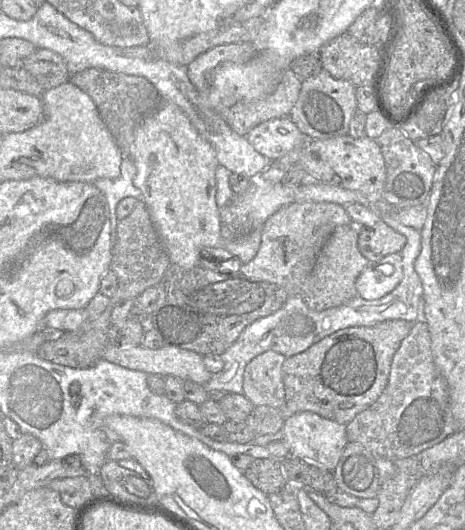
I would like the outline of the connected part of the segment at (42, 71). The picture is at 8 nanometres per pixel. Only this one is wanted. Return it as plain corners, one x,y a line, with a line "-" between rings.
37,48
23,60
20,67
28,71
44,91
68,82
71,76
62,56
44,48

